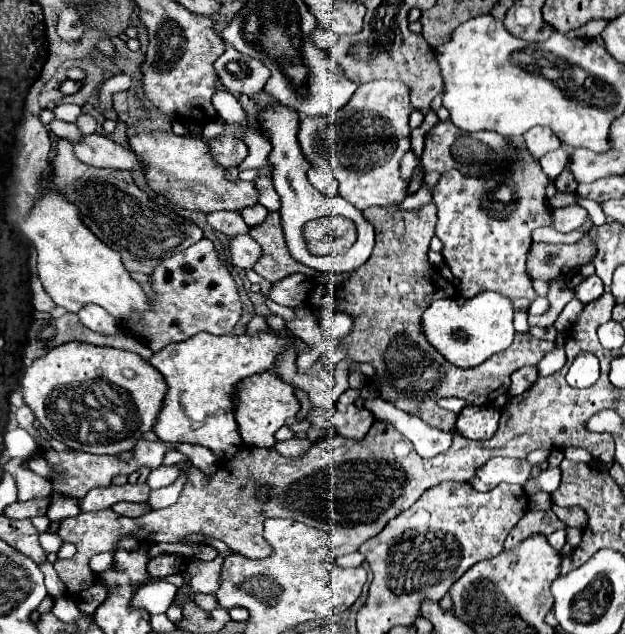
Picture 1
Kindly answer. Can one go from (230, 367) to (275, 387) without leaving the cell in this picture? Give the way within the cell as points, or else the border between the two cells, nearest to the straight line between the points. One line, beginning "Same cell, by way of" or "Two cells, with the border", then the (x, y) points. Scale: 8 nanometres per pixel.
Two cells, with the border (244, 445), (234, 413), (233, 393), (235, 393), (236, 383), (242, 382), (245, 378), (253, 376), (253, 374), (260, 374), (275, 369)

